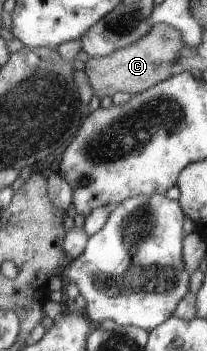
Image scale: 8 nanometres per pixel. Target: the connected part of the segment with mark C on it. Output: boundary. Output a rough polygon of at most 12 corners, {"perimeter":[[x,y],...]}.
{"perimeter":[[157,22],[134,43],[88,58],[99,99],[172,76],[183,47]]}

